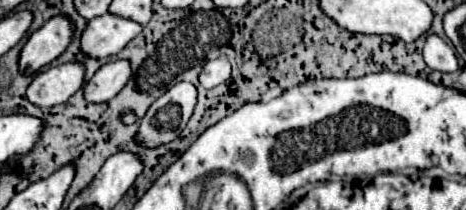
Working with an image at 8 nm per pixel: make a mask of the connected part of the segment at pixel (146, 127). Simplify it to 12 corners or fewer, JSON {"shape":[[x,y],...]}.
{"shape":[[191,83],[173,85],[141,119],[135,143],[167,145],[197,103]]}

